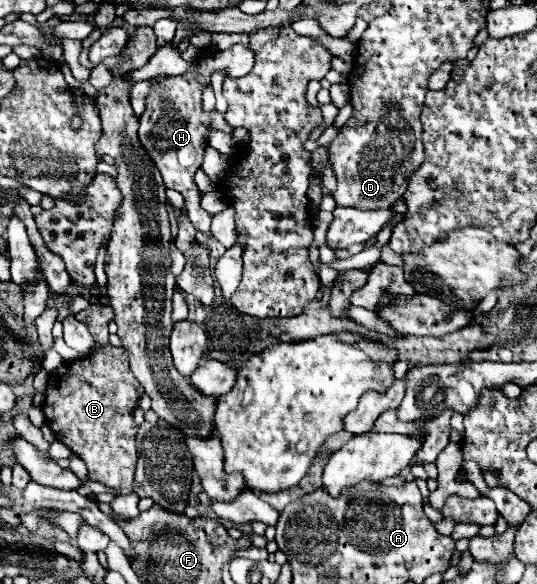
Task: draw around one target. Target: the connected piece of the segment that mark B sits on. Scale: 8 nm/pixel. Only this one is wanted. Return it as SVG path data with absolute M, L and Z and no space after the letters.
M90 305L88 309L76 313L76 319L88 325L94 341L106 345L106 351L64 363L50 373L44 415L58 441L62 441L86 463L90 481L98 481L118 495L126 495L132 493L136 467L134 439L138 425L132 419L132 411L136 409L144 389L136 383L136 377L130 371L128 353L108 343L108 323L112 317L114 313L108 305Z

